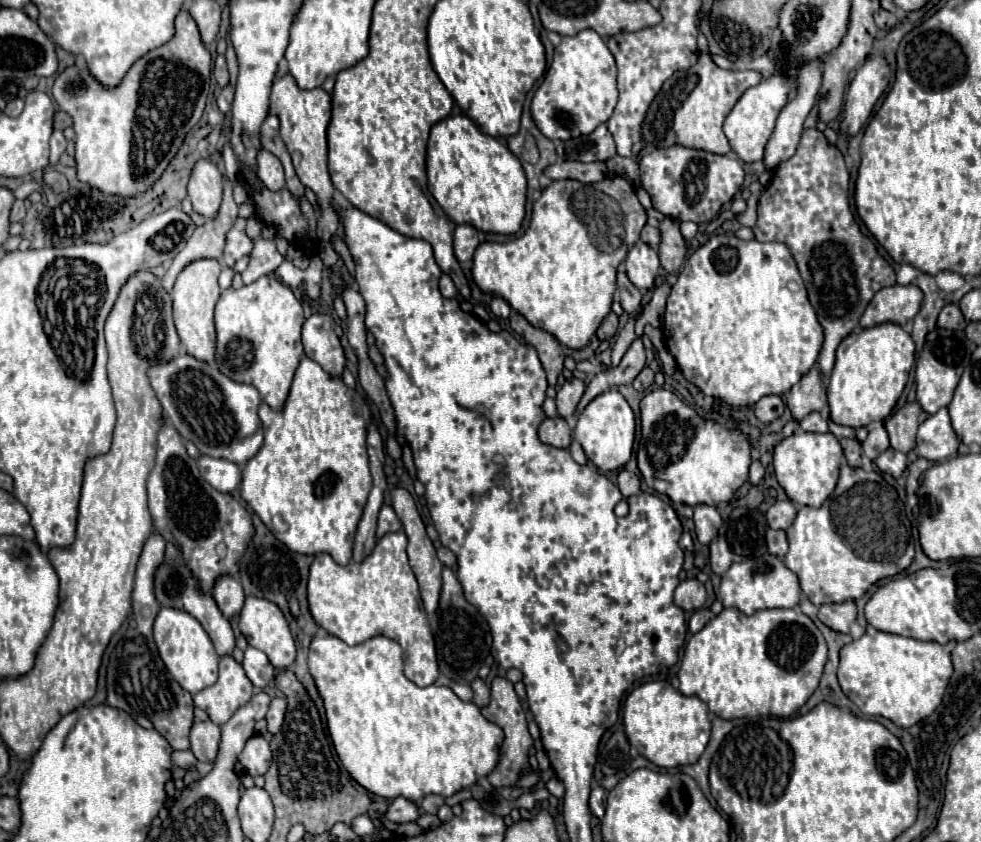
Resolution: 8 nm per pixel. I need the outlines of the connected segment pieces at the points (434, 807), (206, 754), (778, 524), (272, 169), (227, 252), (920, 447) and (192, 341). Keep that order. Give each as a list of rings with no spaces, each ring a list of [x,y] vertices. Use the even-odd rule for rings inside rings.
[[[431,794],[431,796],[425,796],[425,798],[423,798],[421,810],[423,810],[425,814],[437,814],[437,810],[439,810],[441,804],[443,804],[443,796]]]
[[[195,722],[191,728],[191,752],[199,762],[213,762],[219,754],[221,730],[213,722]]]
[[[783,500],[783,502],[773,502],[773,506],[767,510],[765,518],[767,518],[767,524],[775,530],[787,530],[793,520],[797,516],[797,506],[791,502],[791,500]]]
[[[263,148],[257,154],[257,178],[271,192],[279,192],[285,188],[285,176],[283,176],[281,162]]]
[[[237,218],[233,228],[227,232],[227,240],[225,240],[225,250],[223,250],[223,264],[233,268],[233,264],[237,260],[241,260],[243,256],[251,254],[255,240],[247,236],[247,220],[245,218]]]
[[[941,408],[937,414],[929,416],[921,426],[917,434],[917,454],[939,462],[949,456],[955,456],[959,448],[959,438],[951,428],[951,420],[947,414],[947,408]]]
[[[199,258],[189,262],[177,276],[171,298],[173,298],[173,320],[179,332],[179,338],[187,350],[187,354],[197,360],[211,362],[215,358],[215,324],[213,310],[221,296],[221,288],[217,284],[221,272],[221,264],[211,258]]]

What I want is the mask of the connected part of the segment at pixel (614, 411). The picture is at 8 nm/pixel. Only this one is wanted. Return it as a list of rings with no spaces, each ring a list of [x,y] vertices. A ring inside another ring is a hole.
[[[607,390],[599,394],[593,402],[587,404],[587,408],[577,416],[575,426],[575,438],[583,446],[587,458],[599,468],[599,470],[617,470],[623,468],[633,452],[633,440],[635,440],[635,414],[627,400],[617,390]]]

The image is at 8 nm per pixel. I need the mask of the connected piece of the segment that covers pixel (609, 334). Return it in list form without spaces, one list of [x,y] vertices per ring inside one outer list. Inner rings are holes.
[[[609,312],[597,330],[599,340],[611,340],[617,334],[617,326],[619,326],[619,316],[615,312]]]

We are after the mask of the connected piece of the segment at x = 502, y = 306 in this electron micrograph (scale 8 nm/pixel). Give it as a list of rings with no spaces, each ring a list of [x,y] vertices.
[[[493,298],[491,310],[493,310],[493,314],[495,314],[497,318],[503,318],[503,320],[507,320],[507,318],[509,318],[509,312],[511,312],[509,304],[507,304],[503,298]]]

